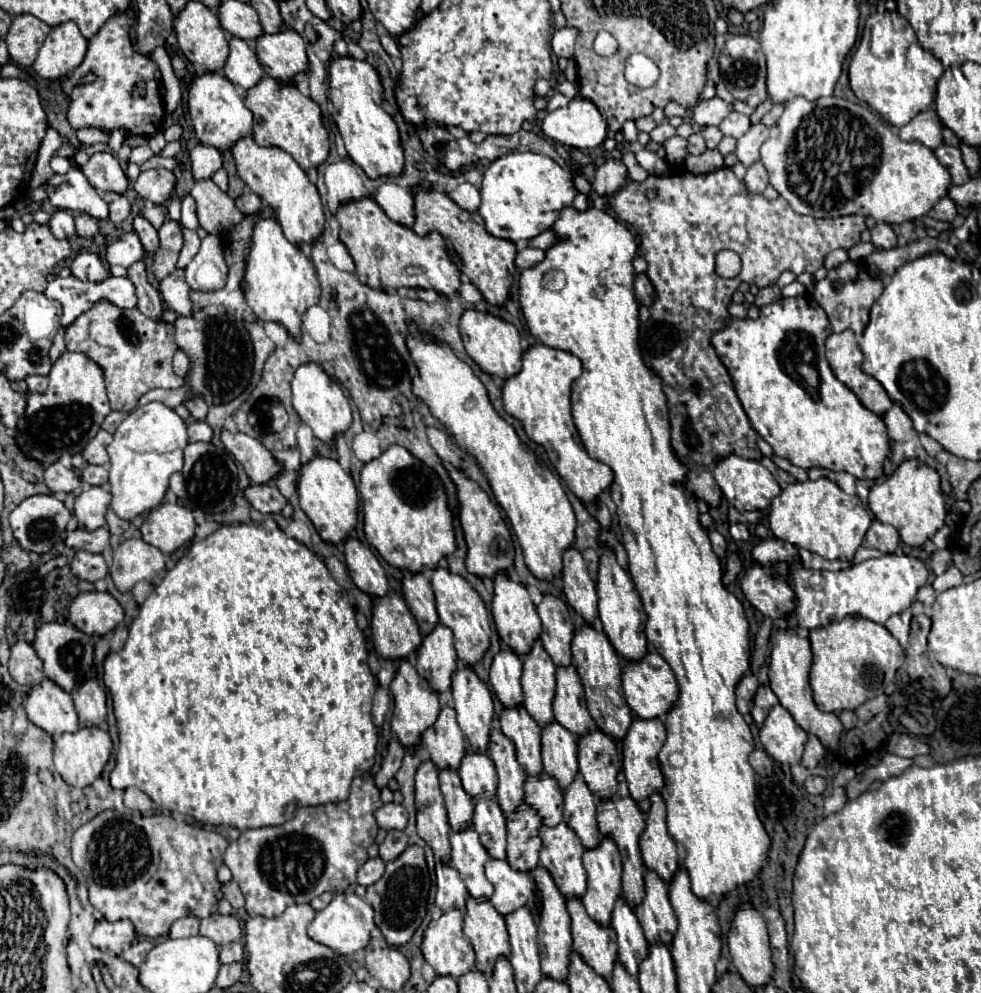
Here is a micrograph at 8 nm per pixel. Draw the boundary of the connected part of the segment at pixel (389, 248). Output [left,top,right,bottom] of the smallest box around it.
[336,198,460,296]

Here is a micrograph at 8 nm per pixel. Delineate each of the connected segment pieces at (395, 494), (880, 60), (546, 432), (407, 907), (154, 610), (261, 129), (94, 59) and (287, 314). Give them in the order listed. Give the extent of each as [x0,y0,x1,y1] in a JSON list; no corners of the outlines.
[[358,444,456,572],[848,1,944,126],[502,344,612,502],[366,846,430,946],[104,524,378,830],[244,78,328,170],[64,8,164,136],[242,216,320,340]]

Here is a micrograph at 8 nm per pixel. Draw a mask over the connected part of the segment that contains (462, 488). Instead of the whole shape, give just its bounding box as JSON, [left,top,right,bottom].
[442,460,514,578]

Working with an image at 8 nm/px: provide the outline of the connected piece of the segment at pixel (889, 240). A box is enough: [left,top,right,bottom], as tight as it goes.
[870,224,898,250]

